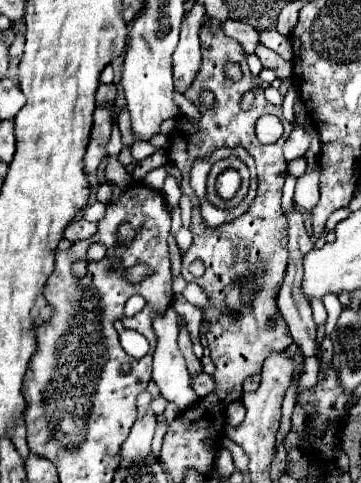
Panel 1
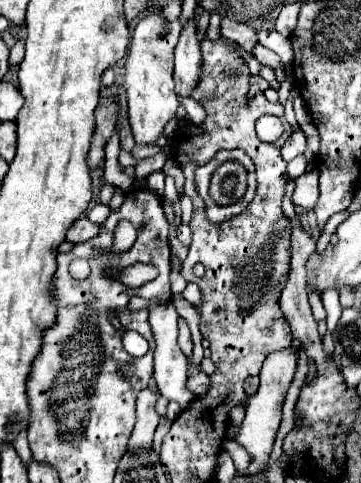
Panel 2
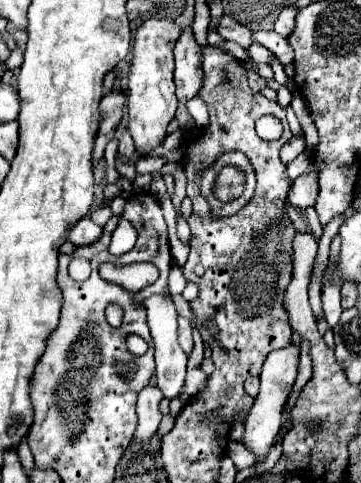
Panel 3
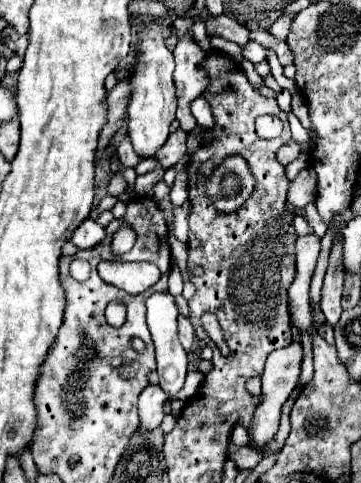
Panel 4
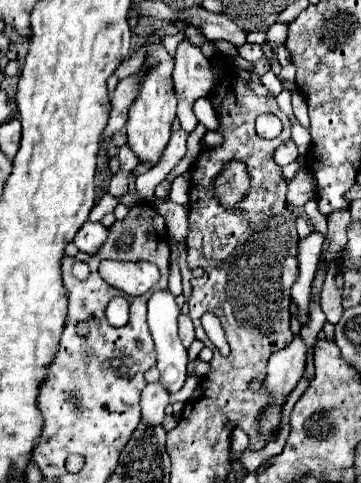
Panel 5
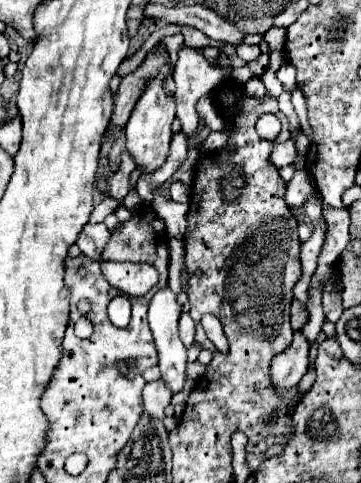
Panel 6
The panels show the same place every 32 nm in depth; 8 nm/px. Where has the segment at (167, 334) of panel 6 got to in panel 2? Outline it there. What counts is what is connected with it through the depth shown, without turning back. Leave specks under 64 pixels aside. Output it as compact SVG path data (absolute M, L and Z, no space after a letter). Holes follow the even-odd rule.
M133 296L128 304L128 310L135 311L137 309L148 308L150 312L150 328L156 340L156 352L154 352L154 378L158 382L158 390L164 398L168 400L176 400L182 408L186 408L192 400L194 394L186 390L186 370L188 370L188 358L184 356L184 352L180 352L180 346L176 342L178 338L178 312L174 310L174 304L168 302L160 302L160 300L146 300L141 297Z

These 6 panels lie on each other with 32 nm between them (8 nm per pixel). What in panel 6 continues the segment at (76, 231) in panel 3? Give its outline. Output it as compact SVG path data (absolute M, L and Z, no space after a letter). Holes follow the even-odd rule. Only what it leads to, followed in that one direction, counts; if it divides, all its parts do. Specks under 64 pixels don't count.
M86 224L84 230L78 236L78 246L80 250L92 258L92 260L102 260L102 252L110 240L110 232L104 224Z

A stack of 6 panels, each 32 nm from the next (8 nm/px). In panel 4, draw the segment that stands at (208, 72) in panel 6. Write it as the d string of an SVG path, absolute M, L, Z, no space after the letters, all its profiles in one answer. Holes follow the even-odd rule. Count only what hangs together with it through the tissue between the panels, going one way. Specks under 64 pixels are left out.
M184 34L184 38L176 44L174 60L174 86L178 98L176 118L184 132L192 132L196 128L196 118L190 112L190 104L204 94L204 88L208 88L208 72L204 72L204 52L190 38L190 34Z

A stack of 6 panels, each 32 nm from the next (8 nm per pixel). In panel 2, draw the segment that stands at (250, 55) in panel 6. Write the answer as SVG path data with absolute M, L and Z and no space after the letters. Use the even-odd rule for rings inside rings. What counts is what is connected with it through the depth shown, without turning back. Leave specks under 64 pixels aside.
M256 44L254 48L252 48L252 56L260 62L260 64L264 64L264 66L270 66L270 68L276 68L276 66L284 66L282 62L280 62L280 58L272 52L272 50L268 50L268 48L264 48L262 44Z

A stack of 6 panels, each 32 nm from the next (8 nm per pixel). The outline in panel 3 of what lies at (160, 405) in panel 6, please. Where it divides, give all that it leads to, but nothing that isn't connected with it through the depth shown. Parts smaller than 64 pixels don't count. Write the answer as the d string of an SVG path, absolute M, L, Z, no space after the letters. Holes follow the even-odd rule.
M146 386L138 394L138 406L136 406L138 426L136 426L136 432L134 432L136 442L150 440L152 434L158 430L158 424L162 420L162 412L160 412L162 400L164 400L164 394L156 386Z

